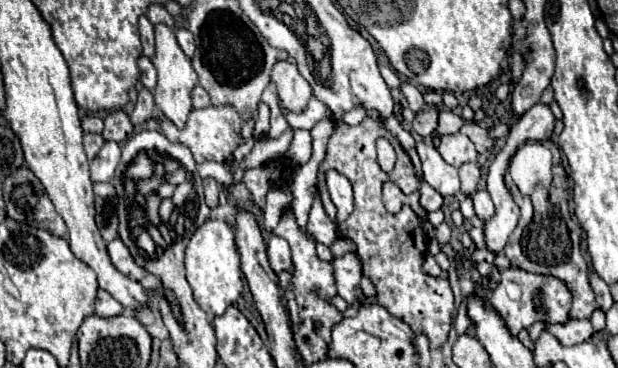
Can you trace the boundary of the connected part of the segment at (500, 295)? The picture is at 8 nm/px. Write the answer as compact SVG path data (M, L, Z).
M508 268L500 274L500 284L490 298L492 310L506 322L512 336L518 336L522 329L528 329L534 322L550 322L550 324L566 324L570 320L568 310L572 304L572 294L566 284L556 276L532 274L520 268Z

